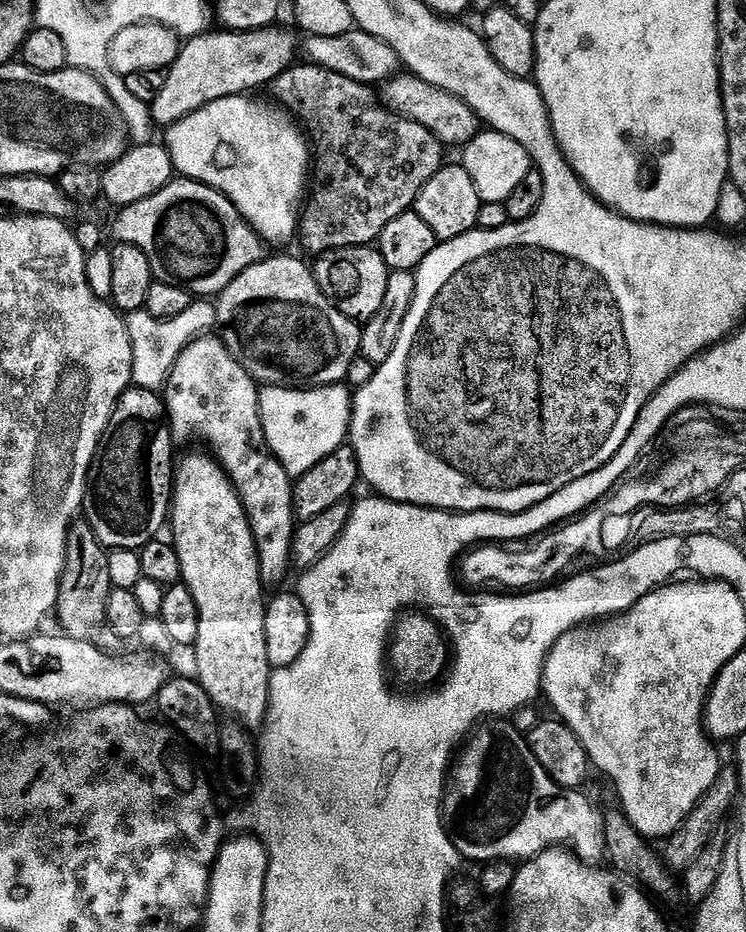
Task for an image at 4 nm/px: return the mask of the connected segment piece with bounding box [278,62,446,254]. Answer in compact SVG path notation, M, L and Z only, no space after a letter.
M307 62L297 63L295 66L288 69L283 79L279 81L278 87L284 91L286 99L300 100L301 117L299 116L299 119L302 121L303 127L310 133L310 140L314 145L314 184L316 180L316 189L314 189L313 192L311 189L310 199L307 201L302 215L299 217L299 238L301 237L304 239L305 246L312 251L312 254L328 252L331 248L359 248L361 246L375 245L377 241L379 241L382 230L386 230L386 226L390 226L390 222L394 222L394 218L398 218L403 212L409 211L409 209L415 205L418 194L422 190L422 186L426 186L426 182L430 182L430 178L434 178L434 174L438 174L438 170L445 167L445 145L441 144L437 136L430 134L430 130L426 130L426 126L418 126L418 122L414 122L406 116L398 116L396 113L391 112L389 108L384 107L383 103L378 102L377 93L375 96L375 94L372 93L375 91L373 91L369 85L354 82L342 74L334 74L334 70L319 68L317 64L310 64Z

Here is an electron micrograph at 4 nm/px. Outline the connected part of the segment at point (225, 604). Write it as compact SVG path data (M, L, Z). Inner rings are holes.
M188 456L179 461L178 467L174 472L174 491L172 493L172 511L170 513L170 532L172 528L171 539L178 550L178 558L182 562L182 580L188 585L190 591L194 594L194 602L198 602L198 638L194 645L196 651L196 672L200 685L204 687L205 692L210 694L212 704L217 709L225 708L228 712L237 712L240 716L256 716L267 713L270 708L269 695L271 693L271 678L273 667L268 660L268 646L266 644L266 585L262 575L262 563L260 561L260 549L257 547L256 535L253 532L252 521L248 516L248 509L229 473L226 471L223 463L219 459L211 460L208 456Z

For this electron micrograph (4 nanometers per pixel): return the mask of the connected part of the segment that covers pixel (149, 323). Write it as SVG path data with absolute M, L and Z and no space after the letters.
M200 298L177 316L153 316L151 312L141 310L131 313L127 321L134 350L133 383L140 388L158 390L168 382L177 359L185 347L199 336L207 335L217 327L216 305Z

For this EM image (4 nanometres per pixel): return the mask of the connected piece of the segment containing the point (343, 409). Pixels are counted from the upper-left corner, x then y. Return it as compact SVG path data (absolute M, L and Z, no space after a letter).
M343 383L325 384L322 388L290 388L287 386L268 386L260 393L260 415L264 417L264 433L268 446L280 459L288 475L299 478L322 462L334 450L345 447L350 436L353 397Z

